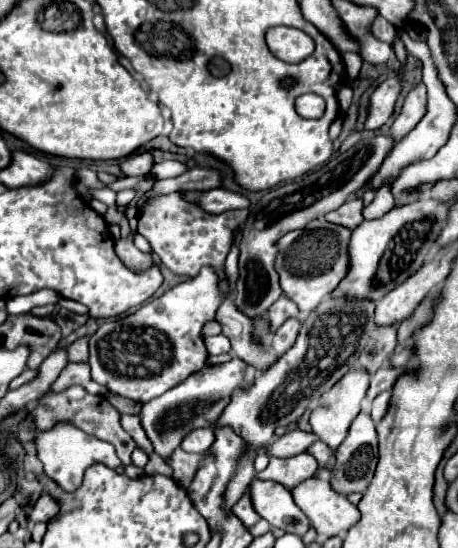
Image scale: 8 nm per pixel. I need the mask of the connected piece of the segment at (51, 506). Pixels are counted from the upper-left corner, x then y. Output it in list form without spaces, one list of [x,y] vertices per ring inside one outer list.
[[[43,494],[29,510],[31,522],[49,522],[53,516],[59,514],[59,500],[49,494]]]

